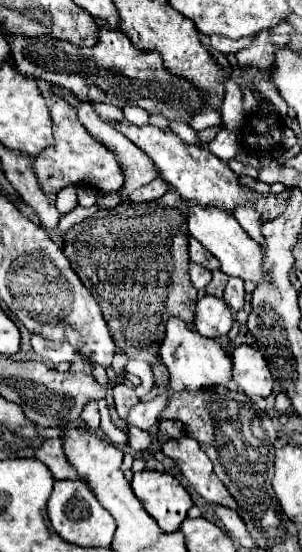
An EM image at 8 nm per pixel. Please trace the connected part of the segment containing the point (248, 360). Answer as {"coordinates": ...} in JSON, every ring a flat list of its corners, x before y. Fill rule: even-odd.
{"coordinates":[[240,344,232,352,234,360,234,382,242,388,242,392,252,396,270,396,274,388,274,380,270,368,262,356,262,352,250,344]]}

